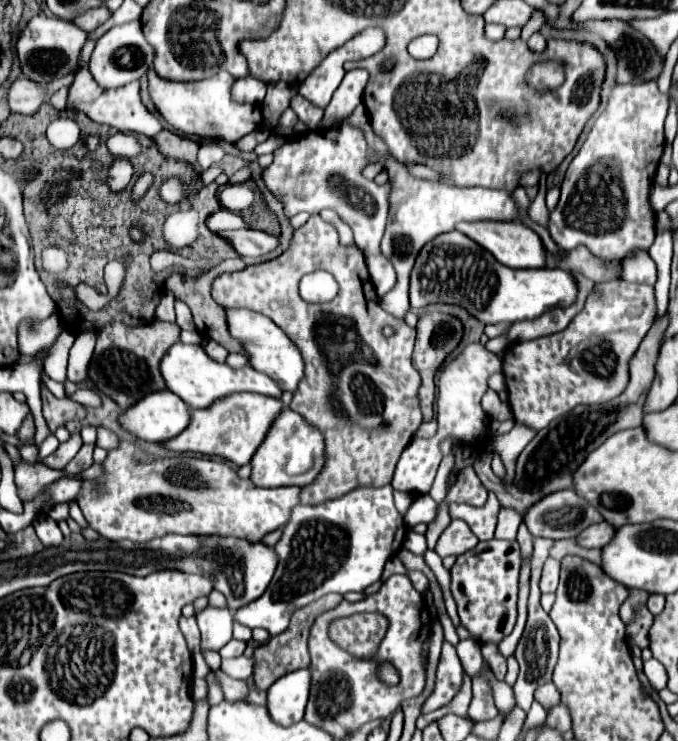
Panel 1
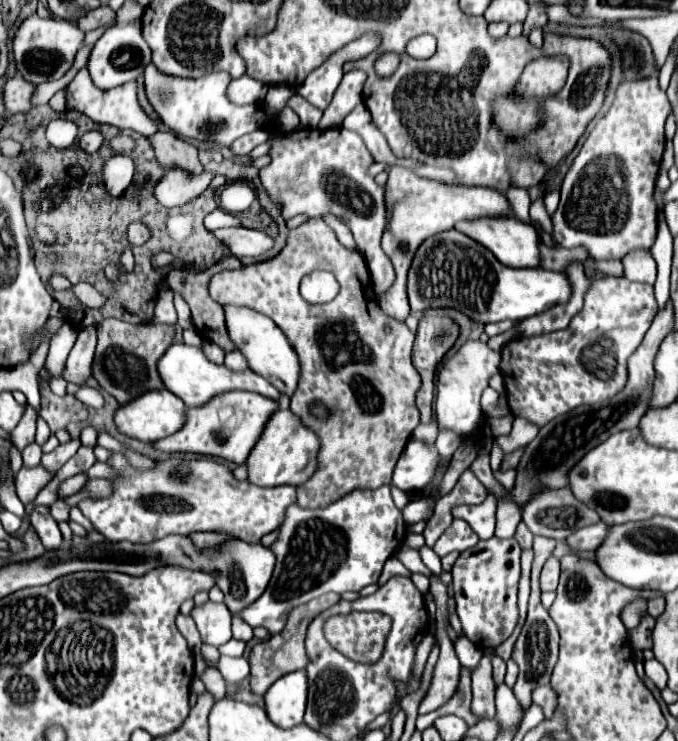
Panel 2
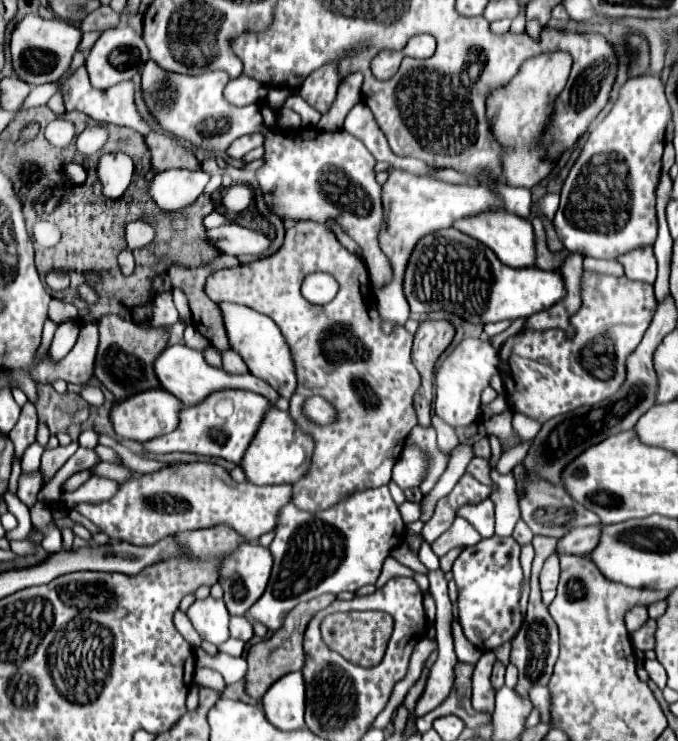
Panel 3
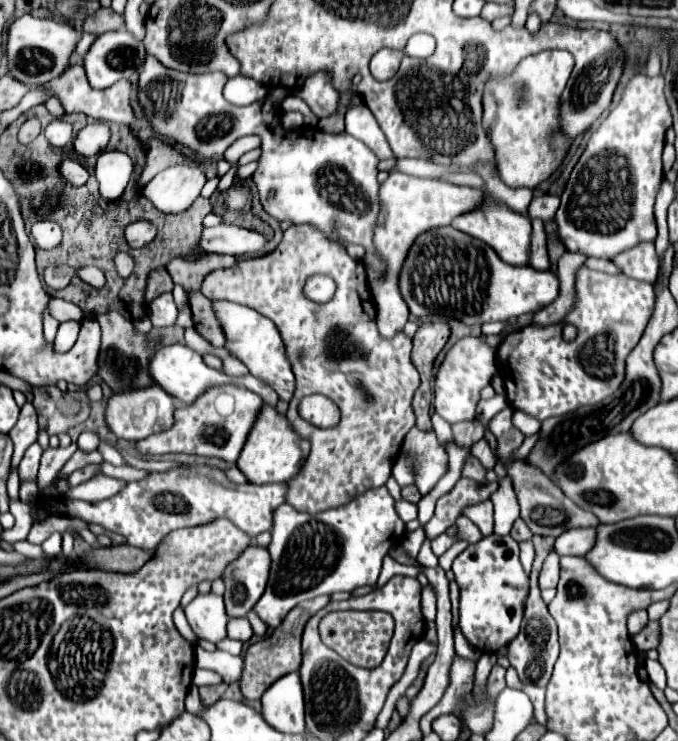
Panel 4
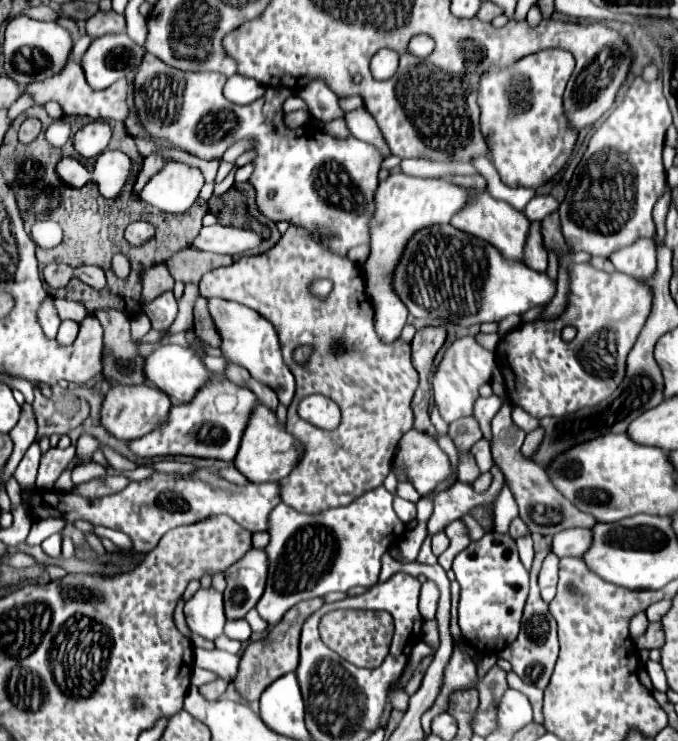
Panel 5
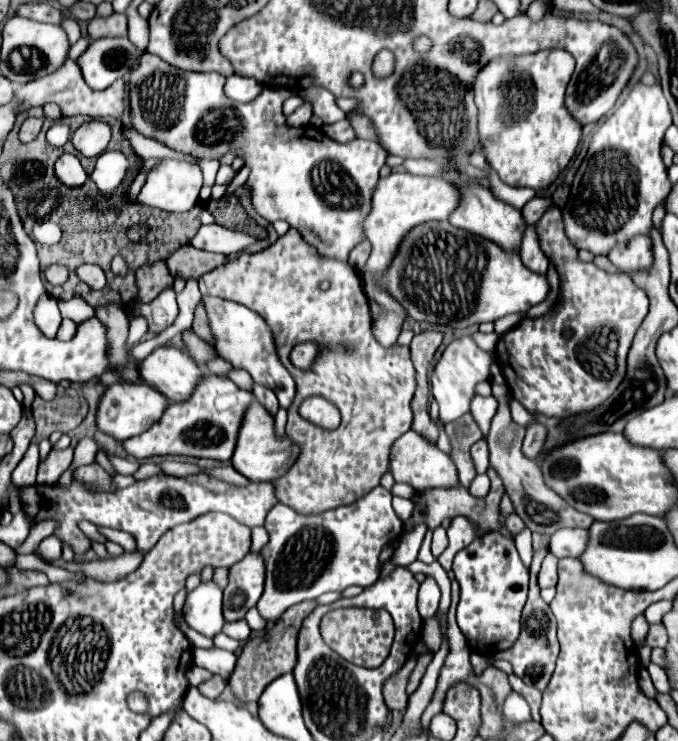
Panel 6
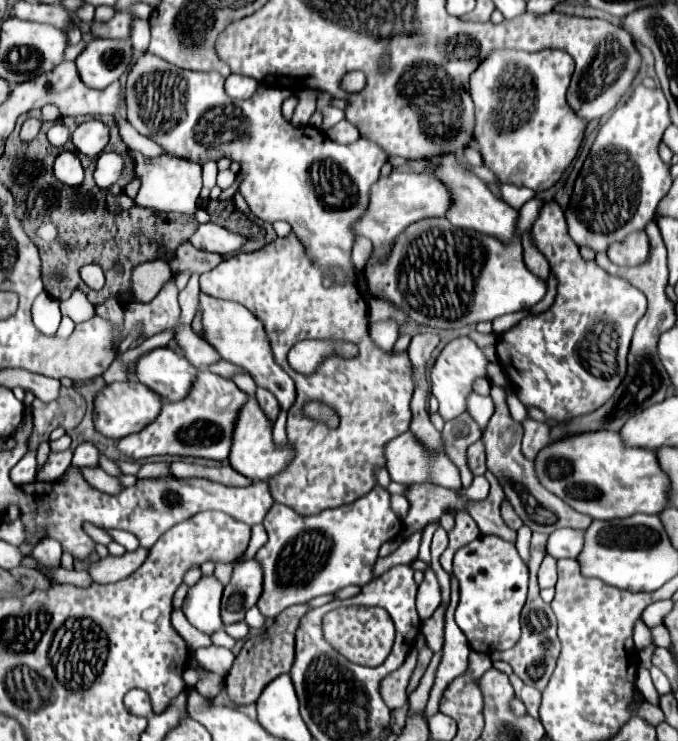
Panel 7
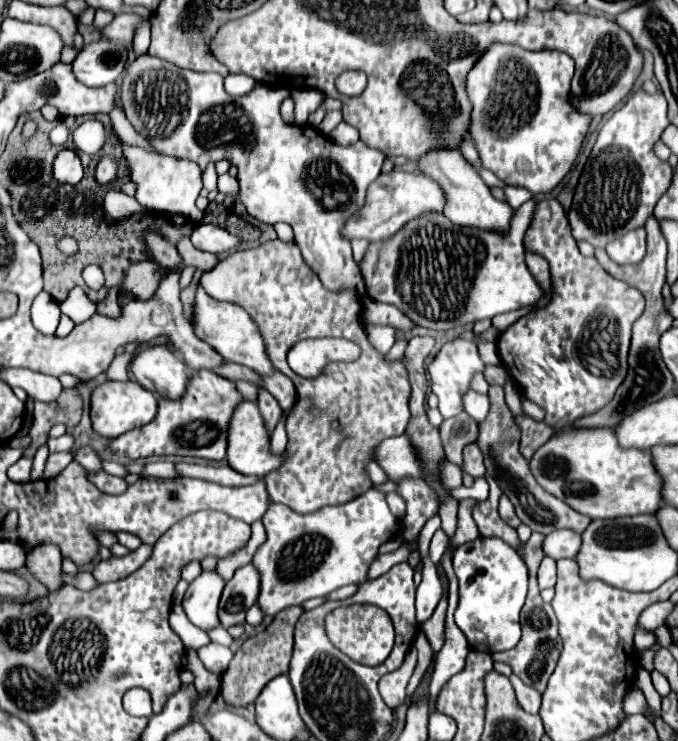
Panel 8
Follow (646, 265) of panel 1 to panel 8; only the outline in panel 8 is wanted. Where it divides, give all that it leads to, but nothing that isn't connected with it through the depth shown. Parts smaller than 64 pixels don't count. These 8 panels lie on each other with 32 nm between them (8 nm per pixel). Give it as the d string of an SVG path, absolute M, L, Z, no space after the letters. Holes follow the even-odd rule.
M636 228L634 232L628 232L626 236L612 240L606 246L606 252L616 264L638 264L646 254L646 232L644 232L644 228Z

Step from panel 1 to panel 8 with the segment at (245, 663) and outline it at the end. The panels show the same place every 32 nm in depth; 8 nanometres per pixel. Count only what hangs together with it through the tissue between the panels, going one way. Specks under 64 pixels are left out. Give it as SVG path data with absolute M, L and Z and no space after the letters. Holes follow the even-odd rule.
M210 642L210 644L202 646L202 648L198 648L198 656L200 656L202 664L206 666L206 670L222 674L222 672L226 670L228 660L232 658L232 650L230 650L228 646L222 646L222 644Z

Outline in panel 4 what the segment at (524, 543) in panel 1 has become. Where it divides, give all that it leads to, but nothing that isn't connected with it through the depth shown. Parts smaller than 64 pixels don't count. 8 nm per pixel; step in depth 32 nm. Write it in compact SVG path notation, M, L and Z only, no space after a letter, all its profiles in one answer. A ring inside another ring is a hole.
M518 518L518 520L512 524L510 536L512 536L516 542L520 542L520 540L528 540L528 538L532 538L532 532L530 532L530 528L524 524L524 520Z

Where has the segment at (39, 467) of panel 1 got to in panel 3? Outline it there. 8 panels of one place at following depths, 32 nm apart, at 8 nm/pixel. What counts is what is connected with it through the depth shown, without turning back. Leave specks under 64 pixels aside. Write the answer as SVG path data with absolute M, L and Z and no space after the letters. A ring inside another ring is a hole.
M32 472L32 474L20 474L20 482L18 482L18 498L26 504L26 506L34 506L36 504L36 494L42 488L42 476L40 472Z

